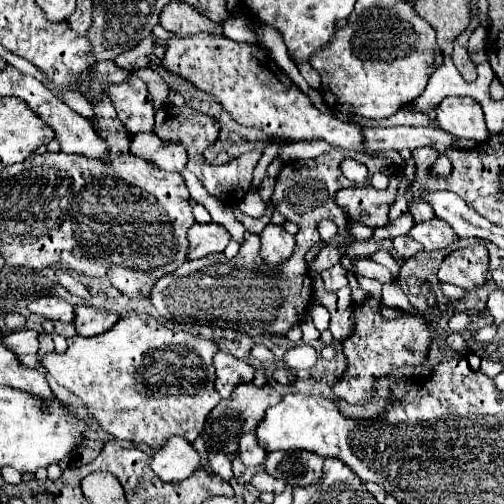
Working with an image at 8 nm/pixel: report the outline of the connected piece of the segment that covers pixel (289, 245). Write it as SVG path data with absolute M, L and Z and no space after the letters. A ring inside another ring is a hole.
M268 224L260 234L260 240L260 258L270 266L280 266L282 262L286 262L286 258L290 258L294 250L294 236L276 224Z

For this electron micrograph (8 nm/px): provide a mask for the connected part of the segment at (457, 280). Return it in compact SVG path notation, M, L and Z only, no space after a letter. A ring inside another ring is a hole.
M482 244L466 246L448 254L438 270L442 282L472 290L486 284L488 276L488 250Z

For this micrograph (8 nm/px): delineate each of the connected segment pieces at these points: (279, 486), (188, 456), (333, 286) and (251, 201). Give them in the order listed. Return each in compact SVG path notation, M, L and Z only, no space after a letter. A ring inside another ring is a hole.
M256 472L252 476L252 486L258 492L272 492L272 494L280 494L284 490L284 484L278 478L274 478L274 476L266 474L266 472Z
M168 438L160 448L150 454L150 470L164 482L176 482L188 478L196 468L200 468L200 458L194 448L184 438Z
M340 264L332 266L330 270L322 272L322 284L324 284L324 290L326 290L326 292L336 292L336 290L340 290L342 286L348 284L348 282L346 282L346 270L344 270Z
M252 192L252 194L246 194L246 198L242 198L242 202L238 204L238 208L244 214L252 216L252 218L260 218L264 214L264 210L266 210L266 204L260 200L260 196L256 192Z

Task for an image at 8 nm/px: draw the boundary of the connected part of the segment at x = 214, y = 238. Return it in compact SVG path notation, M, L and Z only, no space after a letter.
M196 222L188 230L188 242L190 242L188 260L198 260L216 252L224 252L224 248L228 246L228 240L230 240L230 234L220 224Z

